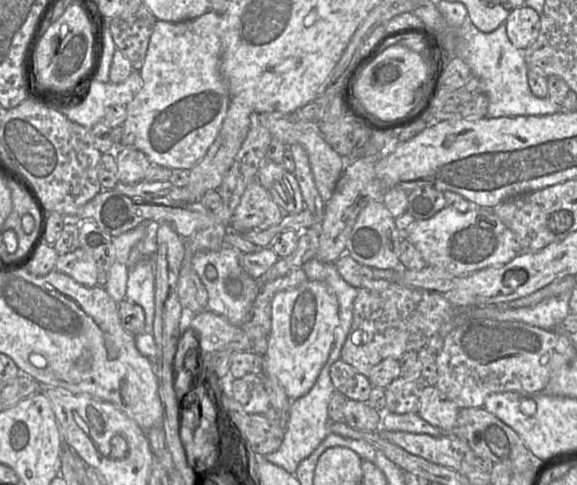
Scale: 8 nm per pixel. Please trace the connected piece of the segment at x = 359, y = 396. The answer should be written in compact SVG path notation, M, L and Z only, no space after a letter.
M339 359L331 366L330 377L335 390L347 399L367 403L373 386L354 367Z

